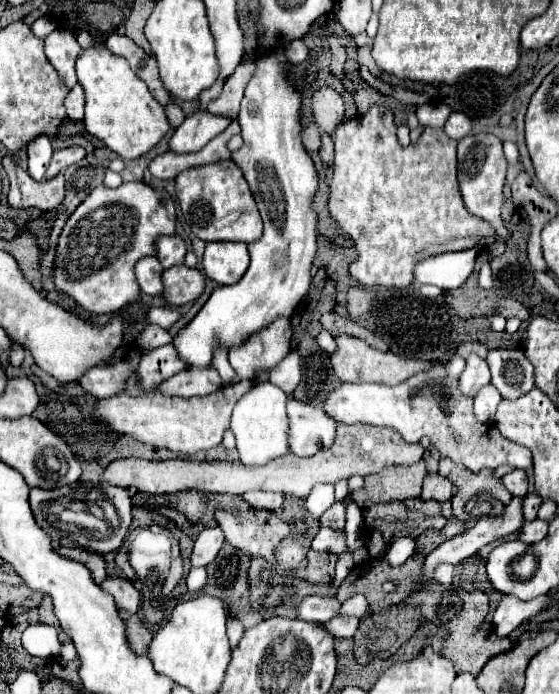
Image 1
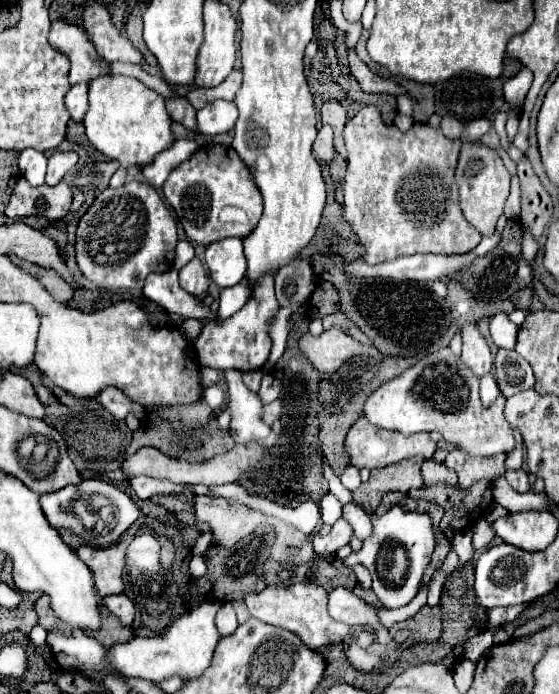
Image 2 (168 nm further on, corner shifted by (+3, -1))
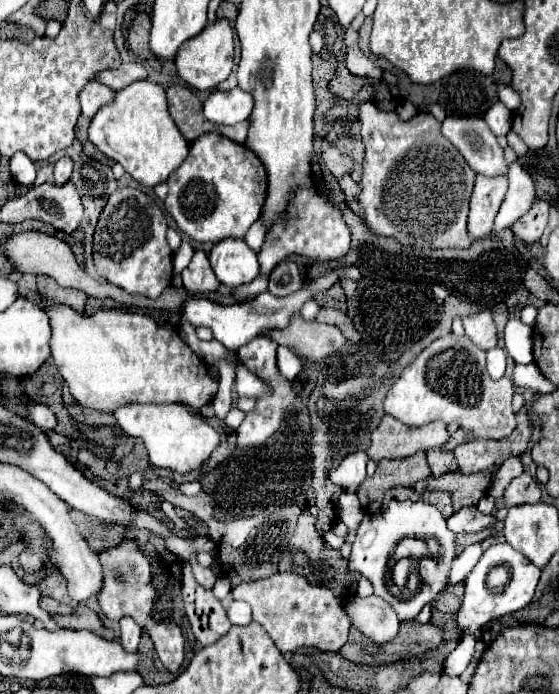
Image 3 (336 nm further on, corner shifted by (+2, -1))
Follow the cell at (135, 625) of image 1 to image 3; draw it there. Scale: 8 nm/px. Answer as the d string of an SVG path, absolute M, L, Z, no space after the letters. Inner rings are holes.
M78 606L78 608L74 608L74 612L70 616L54 616L54 620L62 628L68 628L68 626L74 630L86 628L86 630L90 630L90 632L106 638L106 640L114 640L114 632L104 628L98 614L94 610L90 610L88 606Z

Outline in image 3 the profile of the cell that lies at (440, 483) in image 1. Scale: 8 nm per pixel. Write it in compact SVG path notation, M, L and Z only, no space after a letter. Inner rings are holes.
M442 448L428 450L428 464L432 468L432 476L442 476L442 474L458 470L454 454L450 450L442 450Z

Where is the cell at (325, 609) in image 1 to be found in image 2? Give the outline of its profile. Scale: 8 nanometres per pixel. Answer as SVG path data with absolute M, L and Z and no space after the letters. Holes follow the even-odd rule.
M335 588L329 594L329 604L327 604L329 616L337 622L345 622L349 626L367 626L373 628L377 634L377 640L381 644L389 644L391 636L387 632L387 628L383 628L377 618L375 618L375 610L363 602L361 598L357 598L351 590L347 588Z

